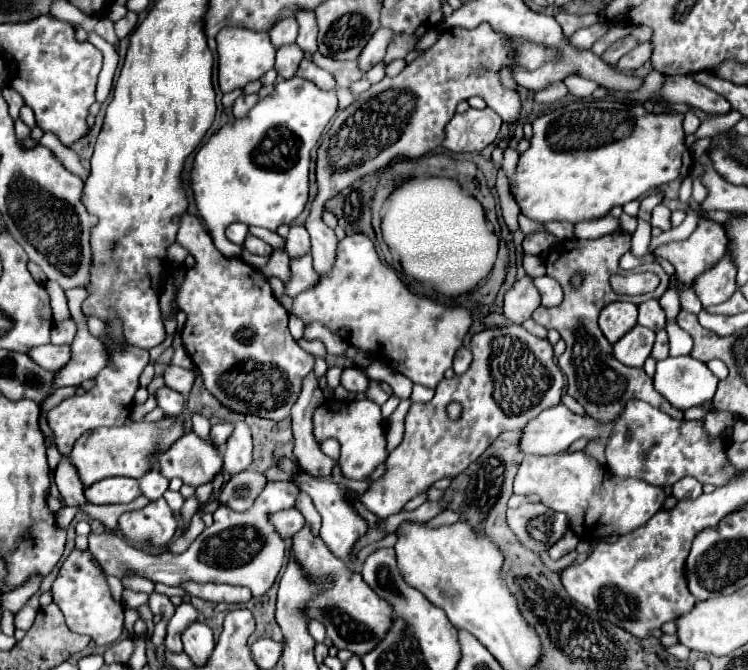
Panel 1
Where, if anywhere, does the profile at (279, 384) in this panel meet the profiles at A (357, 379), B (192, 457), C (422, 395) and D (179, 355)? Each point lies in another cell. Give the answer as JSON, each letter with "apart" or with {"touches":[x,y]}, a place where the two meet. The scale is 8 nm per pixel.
{"A":"apart","B":"apart","C":"apart","D":{"touches":[189,355]}}

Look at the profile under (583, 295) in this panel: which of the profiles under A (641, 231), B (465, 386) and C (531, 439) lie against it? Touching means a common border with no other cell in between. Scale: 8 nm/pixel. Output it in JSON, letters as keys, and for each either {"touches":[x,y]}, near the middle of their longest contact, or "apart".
{"A":{"touches":[630,242]},"B":{"touches":[561,371]},"C":{"touches":[599,419]}}

